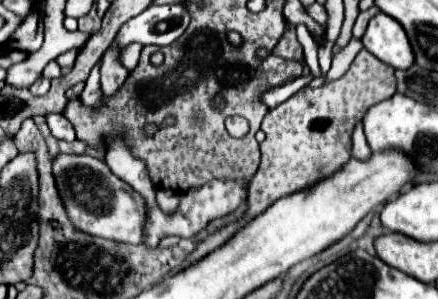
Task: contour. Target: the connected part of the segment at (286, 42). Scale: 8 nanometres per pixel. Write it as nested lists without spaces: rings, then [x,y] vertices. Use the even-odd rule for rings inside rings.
[[[287,24],[287,30],[283,34],[283,38],[277,42],[277,46],[273,48],[273,54],[281,56],[281,58],[287,58],[287,60],[297,60],[303,64],[303,74],[301,76],[307,76],[309,74],[309,68],[303,60],[303,48],[295,36],[295,26]]]

